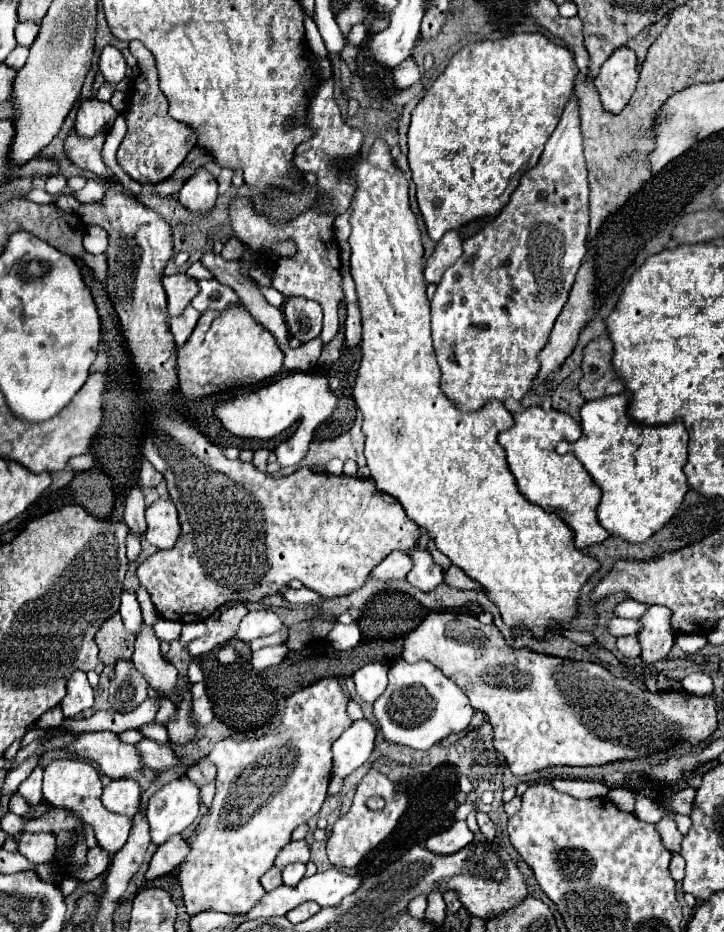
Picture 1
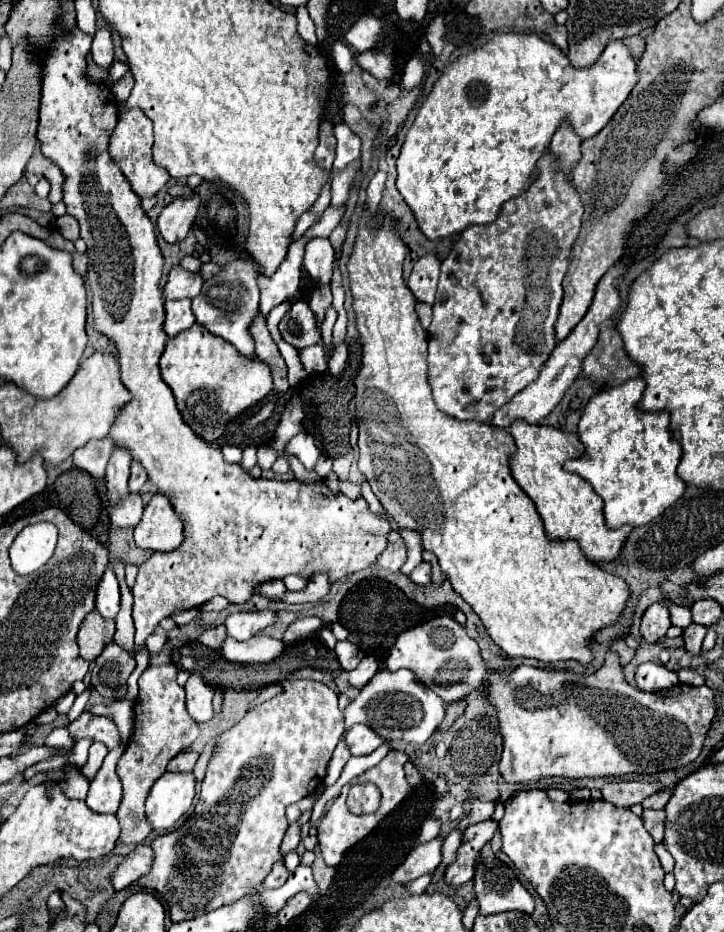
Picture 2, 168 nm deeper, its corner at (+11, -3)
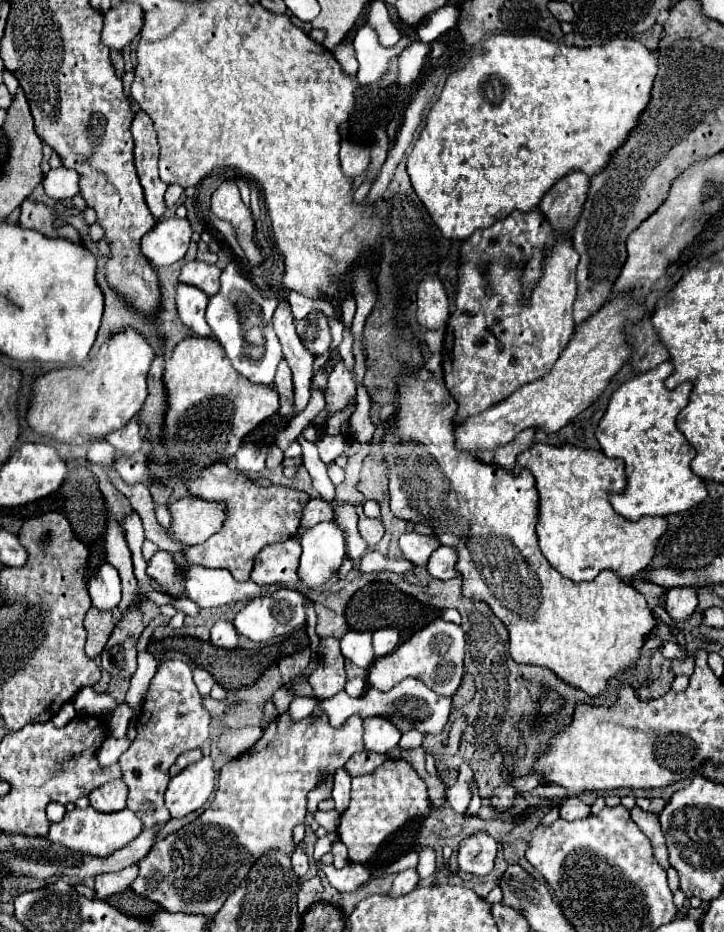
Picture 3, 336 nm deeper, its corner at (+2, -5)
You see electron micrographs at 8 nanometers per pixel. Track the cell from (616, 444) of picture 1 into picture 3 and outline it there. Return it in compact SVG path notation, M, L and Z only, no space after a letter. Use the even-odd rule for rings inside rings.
M665 361L663 365L623 383L611 395L609 407L595 431L601 451L607 457L619 457L625 461L627 485L621 493L611 493L609 501L613 509L629 521L639 521L643 515L667 517L669 513L691 509L691 505L697 505L707 497L703 479L699 479L689 467L695 449L675 425L679 411L689 401L691 385L679 385L673 391L665 389L663 381L671 371L671 361Z

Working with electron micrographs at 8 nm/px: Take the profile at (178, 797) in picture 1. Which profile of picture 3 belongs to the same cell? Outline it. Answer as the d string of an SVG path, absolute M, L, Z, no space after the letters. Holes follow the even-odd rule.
M205 755L195 765L185 767L181 773L171 777L165 791L165 805L173 819L181 819L205 805L213 791L213 771L213 761Z

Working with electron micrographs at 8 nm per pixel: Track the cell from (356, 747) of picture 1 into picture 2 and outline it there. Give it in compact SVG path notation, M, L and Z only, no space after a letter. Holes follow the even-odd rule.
M354 725L346 733L346 743L352 755L368 755L374 749L378 749L384 743L384 739L376 735L376 731L370 731L370 727L366 725Z

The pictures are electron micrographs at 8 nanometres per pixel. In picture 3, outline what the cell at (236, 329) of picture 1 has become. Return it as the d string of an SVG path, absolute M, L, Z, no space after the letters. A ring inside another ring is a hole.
M187 337L177 343L173 349L171 359L165 363L163 381L169 395L169 411L167 411L167 433L165 433L165 447L151 449L151 475L157 483L167 483L169 477L175 477L175 469L201 469L201 465L211 465L217 461L227 461L227 457L235 455L239 449L241 439L255 429L261 421L271 417L279 409L279 395L269 385L251 383L241 373L235 373L231 361L223 353L223 347L213 337Z

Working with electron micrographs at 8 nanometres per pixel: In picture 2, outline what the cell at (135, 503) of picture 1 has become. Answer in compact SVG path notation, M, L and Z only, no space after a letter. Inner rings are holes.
M116 447L110 461L108 461L106 487L108 487L110 505L114 505L122 495L128 493L130 461L132 461L132 455L130 455L130 451L126 451L126 447Z

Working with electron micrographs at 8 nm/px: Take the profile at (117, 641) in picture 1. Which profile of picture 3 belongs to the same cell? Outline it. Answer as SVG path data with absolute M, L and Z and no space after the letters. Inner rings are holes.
M91 607L87 611L85 617L85 631L87 631L87 645L85 645L85 653L95 659L101 655L107 639L111 637L111 631L115 629L115 625L119 623L121 613L119 609L113 609L111 613L103 613L95 607Z

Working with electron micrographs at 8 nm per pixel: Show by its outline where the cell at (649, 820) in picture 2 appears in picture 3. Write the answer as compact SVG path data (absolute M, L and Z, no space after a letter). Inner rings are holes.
M633 807L633 809L631 809L631 815L633 815L633 821L641 827L641 831L651 839L651 845L653 845L653 849L655 849L657 861L667 869L667 867L669 867L667 857L665 857L667 847L665 847L665 835L663 835L663 831L661 831L659 815L647 813L647 811L639 809L639 807Z

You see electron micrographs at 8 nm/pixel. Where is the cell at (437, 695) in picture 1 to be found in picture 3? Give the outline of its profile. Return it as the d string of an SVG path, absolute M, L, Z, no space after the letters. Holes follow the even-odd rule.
M407 677L403 679L399 685L391 687L387 693L379 691L379 689L367 689L365 695L361 695L359 699L353 699L347 695L347 691L339 691L337 695L333 695L331 699L323 701L325 713L329 715L331 725L341 725L347 717L351 715L361 715L361 717L385 717L389 719L401 733L407 733L411 729L417 729L423 735L437 735L443 731L449 713L451 713L451 699L449 697L441 697L435 691L427 689L427 685L415 677Z

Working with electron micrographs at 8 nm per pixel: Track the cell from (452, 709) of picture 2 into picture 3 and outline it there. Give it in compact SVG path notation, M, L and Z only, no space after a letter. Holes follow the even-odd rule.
M465 673L461 687L459 687L459 689L457 689L457 693L451 697L451 699L453 699L453 709L465 707L467 703L471 703L471 699L473 699L473 697L475 697L475 683L471 681L471 675L467 675L467 673Z

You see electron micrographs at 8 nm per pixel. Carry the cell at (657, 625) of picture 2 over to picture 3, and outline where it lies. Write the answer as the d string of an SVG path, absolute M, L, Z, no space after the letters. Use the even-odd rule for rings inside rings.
M677 587L667 591L665 611L673 621L685 621L697 607L697 595L693 587Z

